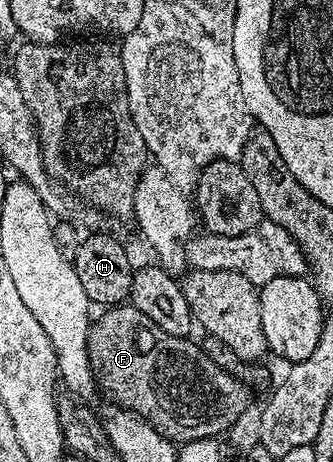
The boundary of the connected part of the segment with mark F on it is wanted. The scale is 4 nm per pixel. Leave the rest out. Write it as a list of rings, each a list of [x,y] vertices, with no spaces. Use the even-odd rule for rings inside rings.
[[[122,304],[104,311],[101,319],[89,327],[89,367],[97,380],[100,393],[106,394],[114,407],[130,410],[145,418],[164,438],[174,444],[189,441],[216,439],[224,430],[229,430],[245,414],[249,406],[251,391],[235,376],[231,376],[215,360],[205,354],[200,345],[193,343],[192,337],[180,338],[163,332],[155,320],[147,320],[132,304]]]

